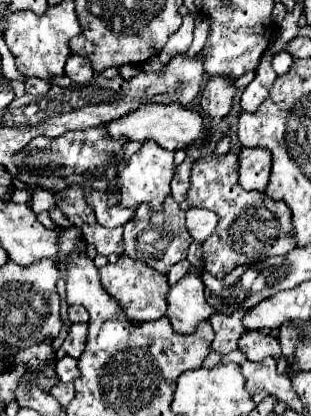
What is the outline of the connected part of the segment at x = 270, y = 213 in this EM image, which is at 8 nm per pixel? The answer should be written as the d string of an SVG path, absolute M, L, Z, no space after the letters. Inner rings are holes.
M211 152L199 158L191 170L189 204L213 210L219 216L215 232L203 242L203 268L217 278L223 278L239 264L255 264L295 248L295 240L291 240L291 210L287 204L275 202L257 190L243 190L237 182L237 170L239 162L233 152L225 156Z

